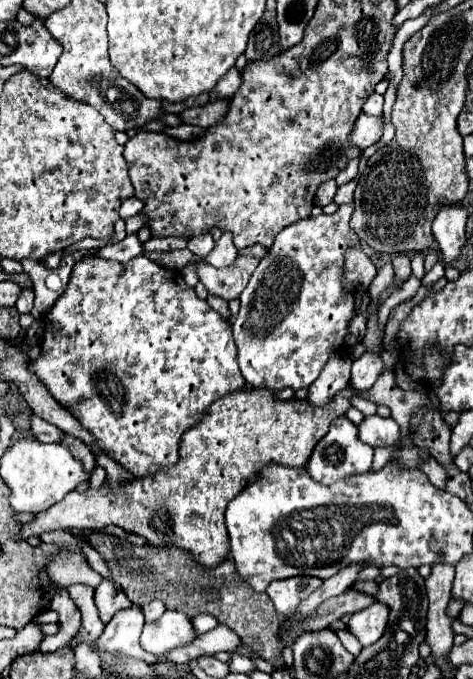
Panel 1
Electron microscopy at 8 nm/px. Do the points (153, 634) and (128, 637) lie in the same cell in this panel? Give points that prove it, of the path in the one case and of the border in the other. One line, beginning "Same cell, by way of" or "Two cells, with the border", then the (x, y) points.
Two cells, with the border (145, 622), (145, 628), (143, 628), (140, 642), (143, 648), (148, 653), (154, 654), (155, 656), (157, 656), (158, 659), (160, 659)

